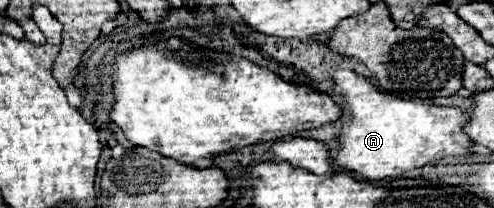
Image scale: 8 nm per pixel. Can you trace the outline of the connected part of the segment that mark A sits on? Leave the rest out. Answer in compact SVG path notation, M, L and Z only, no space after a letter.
M337 70L333 78L335 86L343 94L347 112L353 114L353 120L343 128L339 152L335 156L335 166L341 170L355 172L361 178L375 182L399 178L413 168L423 168L445 156L473 154L473 140L463 130L469 114L461 108L397 98L389 92L381 92L365 76L359 76L351 70Z

